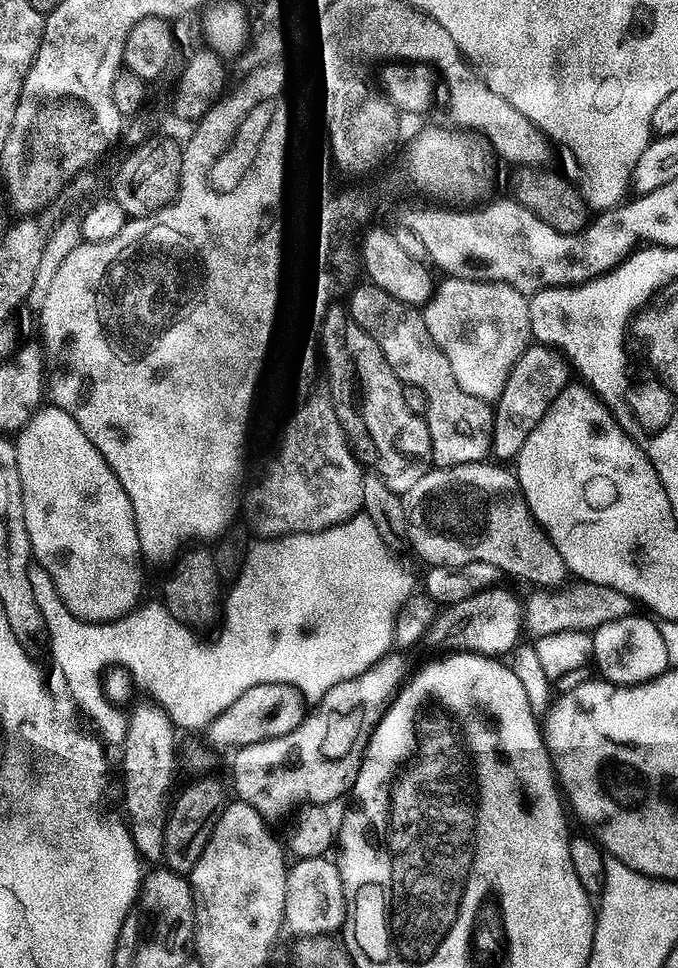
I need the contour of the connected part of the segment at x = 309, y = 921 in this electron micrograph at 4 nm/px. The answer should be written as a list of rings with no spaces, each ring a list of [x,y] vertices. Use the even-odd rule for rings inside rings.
[[[327,855],[297,859],[288,872],[286,886],[286,906],[284,907],[284,922],[287,931],[292,931],[293,937],[326,936],[336,934],[340,927],[345,927],[350,916],[350,897],[344,890],[340,877],[340,865]]]

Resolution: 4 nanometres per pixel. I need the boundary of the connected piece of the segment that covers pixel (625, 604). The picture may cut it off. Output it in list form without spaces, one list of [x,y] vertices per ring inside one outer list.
[[[581,583],[580,588],[573,592],[565,590],[536,590],[533,596],[527,598],[524,608],[526,628],[532,631],[533,637],[559,632],[595,632],[598,626],[608,622],[618,622],[619,619],[633,615],[634,602],[626,594],[614,590],[610,586]]]

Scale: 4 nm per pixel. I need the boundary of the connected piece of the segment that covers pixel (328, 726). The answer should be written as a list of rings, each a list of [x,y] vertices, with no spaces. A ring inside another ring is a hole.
[[[393,650],[382,657],[363,676],[333,688],[319,701],[320,706],[316,714],[305,718],[290,734],[235,749],[231,753],[232,778],[230,777],[235,795],[243,803],[257,808],[265,818],[282,815],[291,800],[307,801],[309,804],[331,804],[339,801],[341,799],[339,796],[344,796],[347,792],[349,795],[358,778],[358,770],[364,757],[364,747],[367,746],[368,739],[376,729],[382,714],[392,703],[392,697],[400,691],[400,685],[406,679],[404,660],[399,655],[403,656],[399,651]]]

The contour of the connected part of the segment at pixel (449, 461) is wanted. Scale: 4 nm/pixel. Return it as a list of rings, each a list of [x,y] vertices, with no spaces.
[[[371,282],[357,283],[354,291],[351,293],[352,302],[356,309],[364,312],[363,325],[372,333],[379,341],[379,345],[383,348],[384,354],[391,365],[391,371],[397,374],[405,385],[417,384],[424,391],[423,399],[428,406],[427,424],[430,430],[430,438],[432,439],[432,463],[438,469],[451,470],[460,464],[478,464],[489,459],[492,451],[492,422],[494,419],[494,408],[489,401],[482,398],[474,398],[474,394],[468,394],[466,390],[462,390],[462,386],[458,384],[458,378],[454,376],[454,370],[450,368],[450,362],[446,354],[440,356],[443,350],[436,352],[437,348],[432,348],[435,342],[433,337],[428,340],[431,334],[429,329],[424,332],[426,322],[420,324],[420,320],[424,317],[424,313],[419,312],[420,308],[416,307],[412,312],[408,312],[407,308],[400,308],[400,304],[396,304],[398,298],[391,296],[386,290]]]

